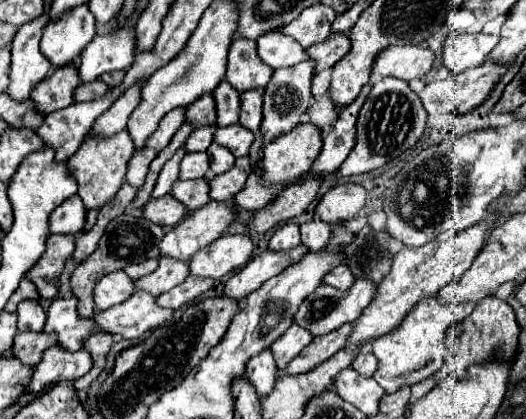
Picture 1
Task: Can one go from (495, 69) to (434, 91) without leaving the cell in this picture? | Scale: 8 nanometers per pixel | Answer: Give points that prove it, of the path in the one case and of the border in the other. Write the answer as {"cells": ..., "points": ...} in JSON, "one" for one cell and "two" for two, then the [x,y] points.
{"cells":"one","points":[[486,78],[453,98]]}

